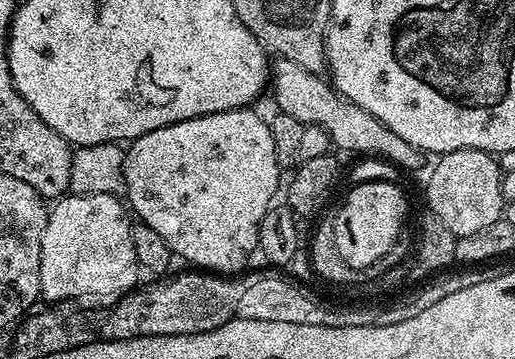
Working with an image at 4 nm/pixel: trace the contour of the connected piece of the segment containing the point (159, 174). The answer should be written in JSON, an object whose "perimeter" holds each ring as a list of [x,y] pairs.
{"perimeter":[[[250,107],[229,109],[172,123],[140,135],[129,142],[125,150],[122,162],[126,180],[124,197],[133,216],[141,224],[152,227],[152,231],[164,239],[171,254],[175,258],[183,257],[190,264],[187,266],[211,274],[234,275],[239,272],[237,269],[245,267],[246,260],[258,249],[260,219],[264,219],[270,206],[275,204],[277,197],[274,196],[280,193],[280,166],[270,126],[254,111]]]}

